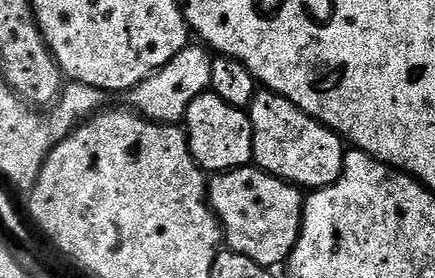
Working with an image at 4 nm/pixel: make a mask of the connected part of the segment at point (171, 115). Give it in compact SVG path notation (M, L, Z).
M204 46L184 47L175 58L167 61L151 77L147 77L132 91L128 92L128 106L137 114L153 120L154 123L180 124L195 97L206 94L211 85L211 65L214 56Z

